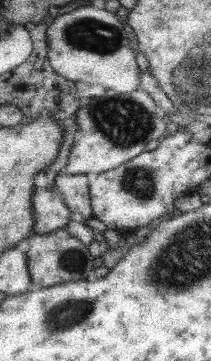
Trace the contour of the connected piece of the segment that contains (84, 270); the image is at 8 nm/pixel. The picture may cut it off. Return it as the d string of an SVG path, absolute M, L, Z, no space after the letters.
M58 229L50 234L32 235L26 252L27 270L32 287L50 287L53 284L90 278L94 257L89 255L87 247L82 246L64 229Z

